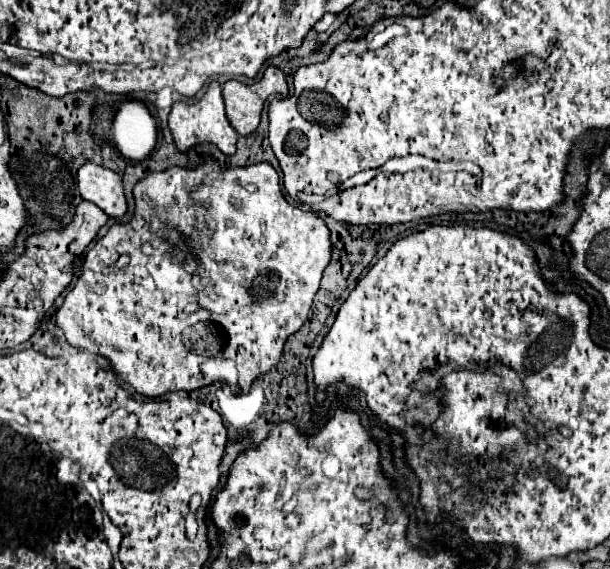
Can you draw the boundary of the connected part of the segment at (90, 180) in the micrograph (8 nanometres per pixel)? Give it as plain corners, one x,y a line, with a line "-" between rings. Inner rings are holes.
83,164
77,172
77,188
83,200
99,206
111,218
121,218
127,212
121,176
109,168

